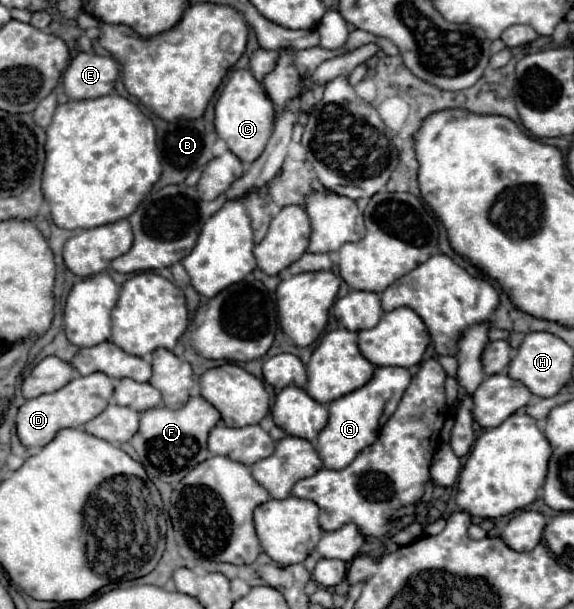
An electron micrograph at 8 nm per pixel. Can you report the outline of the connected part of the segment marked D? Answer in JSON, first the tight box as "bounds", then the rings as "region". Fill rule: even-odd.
{"bounds":[16,373,114,449],"region":[[[92,373],[86,377],[76,377],[70,383],[66,383],[62,389],[54,391],[54,393],[46,393],[40,395],[36,399],[28,399],[16,415],[16,429],[18,429],[18,437],[22,441],[22,445],[36,449],[36,447],[44,447],[48,445],[54,435],[60,429],[66,427],[82,427],[84,423],[88,423],[90,419],[94,419],[96,415],[100,415],[106,405],[110,403],[114,393],[114,385],[112,379],[104,373]]]}

